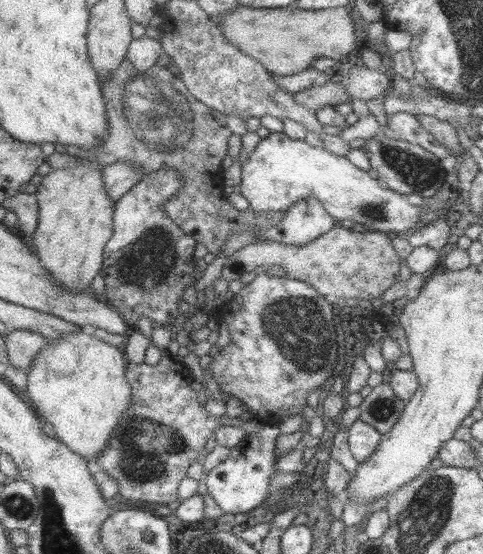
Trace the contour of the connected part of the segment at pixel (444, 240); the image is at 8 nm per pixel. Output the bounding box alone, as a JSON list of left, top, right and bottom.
[406,215,449,261]

